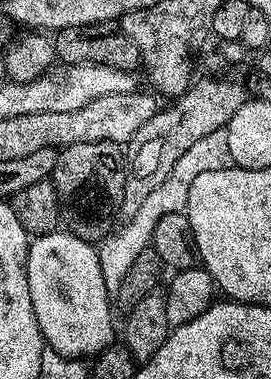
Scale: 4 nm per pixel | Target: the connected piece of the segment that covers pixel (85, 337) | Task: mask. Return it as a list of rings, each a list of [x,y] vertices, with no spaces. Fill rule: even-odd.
[[[52,230],[44,234],[36,235],[30,239],[27,248],[26,276],[29,278],[29,296],[30,302],[33,303],[33,310],[37,317],[38,328],[42,332],[44,343],[59,356],[63,358],[93,358],[110,347],[114,343],[115,330],[113,328],[113,316],[111,314],[111,293],[105,286],[104,274],[101,271],[101,262],[99,258],[98,247],[85,239],[77,238],[71,231]]]

